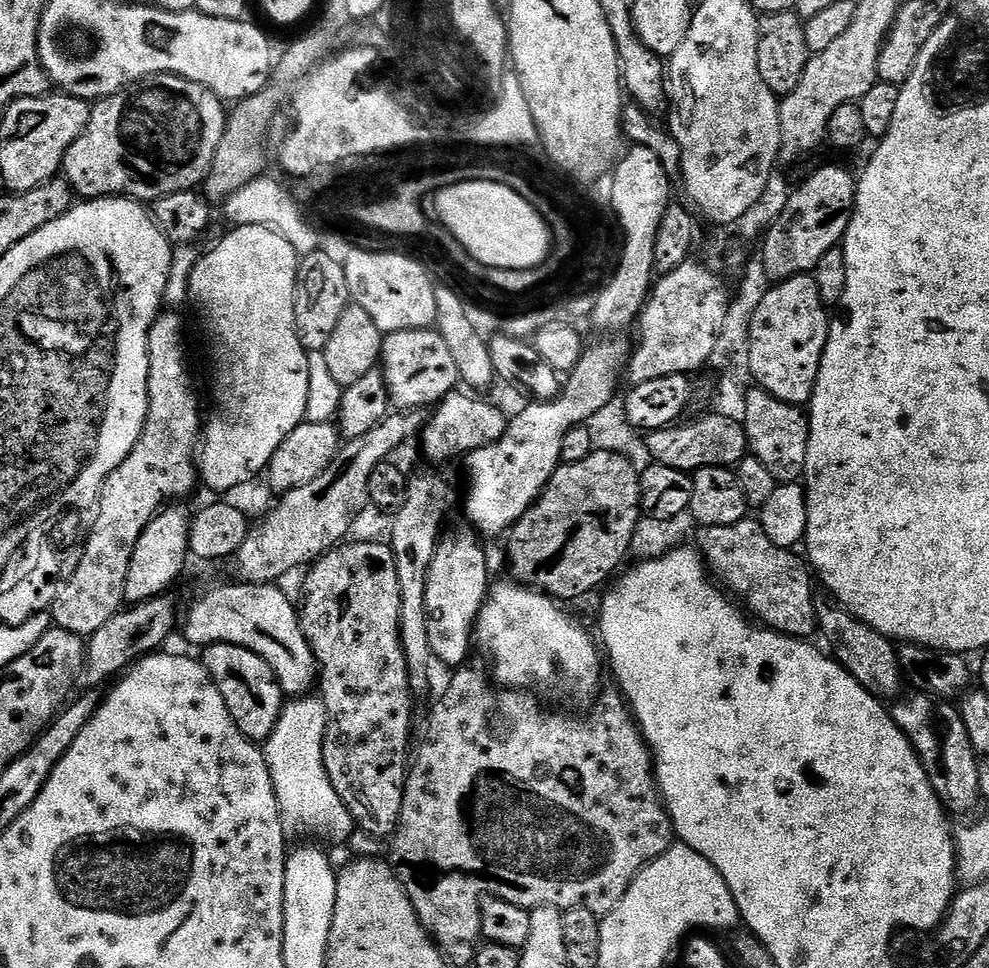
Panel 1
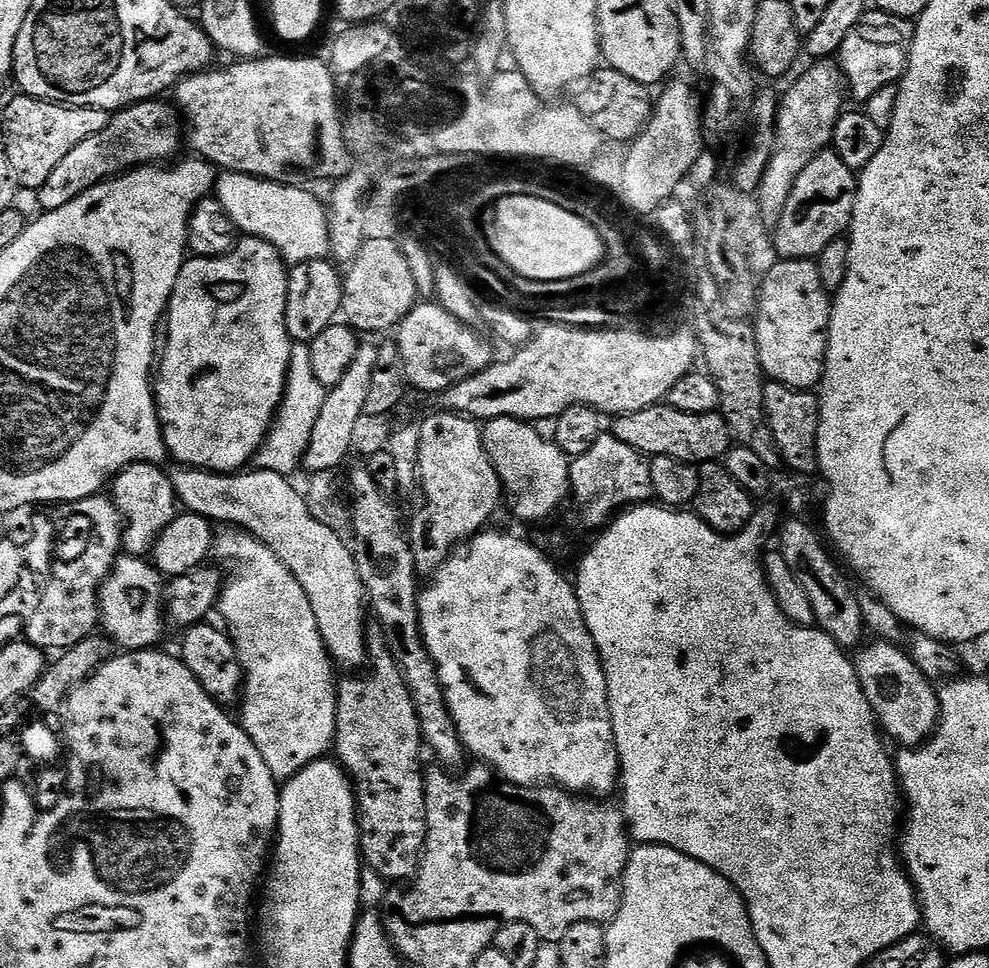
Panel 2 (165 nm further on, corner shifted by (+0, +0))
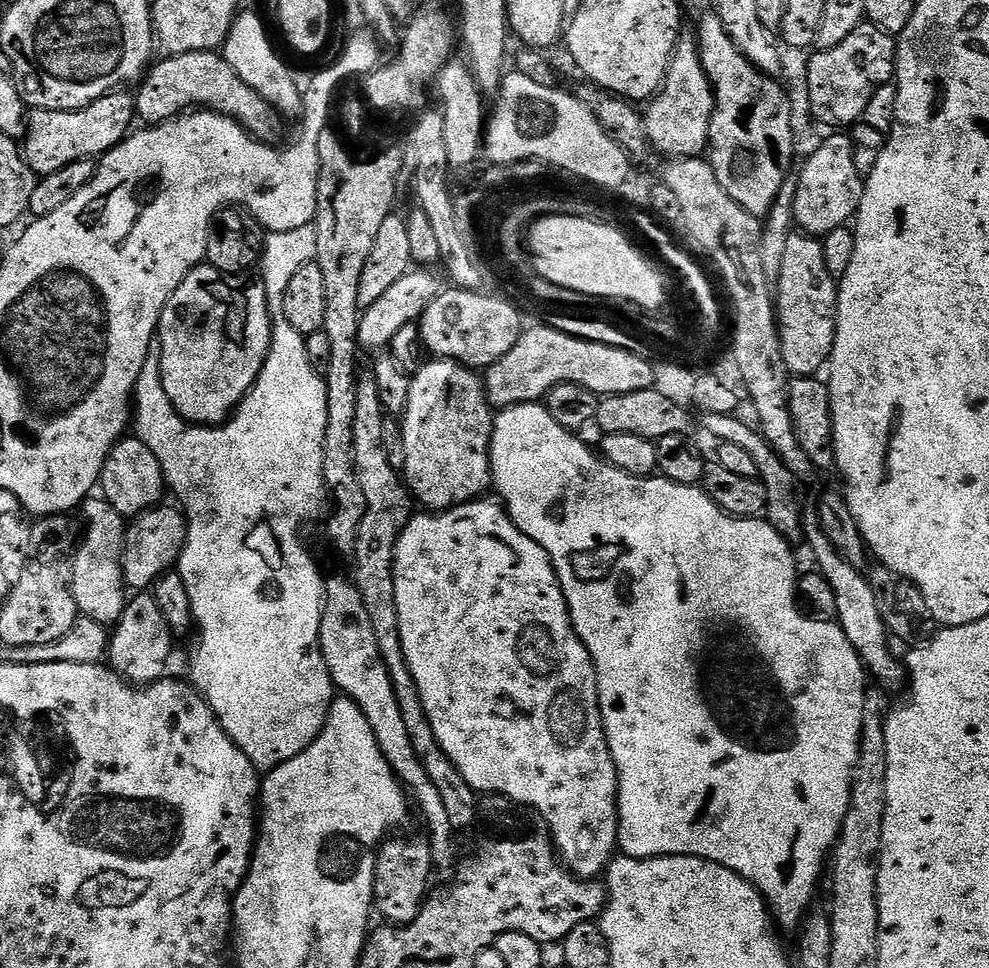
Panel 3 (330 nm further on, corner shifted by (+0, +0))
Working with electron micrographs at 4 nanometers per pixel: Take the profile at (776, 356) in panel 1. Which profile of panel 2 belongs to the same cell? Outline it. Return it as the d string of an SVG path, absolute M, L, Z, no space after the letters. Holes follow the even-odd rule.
M779 259L774 268L759 281L754 313L758 358L765 377L769 381L791 388L815 389L824 377L824 359L828 349L828 327L831 317L832 300L828 289L822 286L816 260Z

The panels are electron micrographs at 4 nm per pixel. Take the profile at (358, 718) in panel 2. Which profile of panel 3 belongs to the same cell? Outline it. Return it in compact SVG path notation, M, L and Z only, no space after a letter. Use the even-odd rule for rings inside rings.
M396 834L385 839L376 852L376 869L372 887L375 911L381 912L388 919L385 921L392 926L403 926L414 922L414 918L418 918L424 901L429 895L428 883L432 880L432 872L434 873L428 840L423 835L400 835L404 834Z

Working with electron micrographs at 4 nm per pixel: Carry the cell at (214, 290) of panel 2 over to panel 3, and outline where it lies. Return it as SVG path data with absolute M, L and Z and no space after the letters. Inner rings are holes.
M201 266L195 268L186 279L178 286L178 290L174 290L174 294L170 298L170 302L166 302L166 306L162 310L162 318L158 329L158 339L160 341L160 377L162 378L162 386L166 390L166 394L170 398L170 402L174 406L174 410L178 410L178 414L182 419L190 424L206 424L215 426L224 423L241 404L244 403L244 397L248 395L248 391L254 386L254 382L258 378L258 374L262 370L262 366L268 357L268 351L272 345L272 316L268 313L268 299L266 298L266 290L263 283L247 284L247 279L240 276L227 277L224 273L211 266Z

